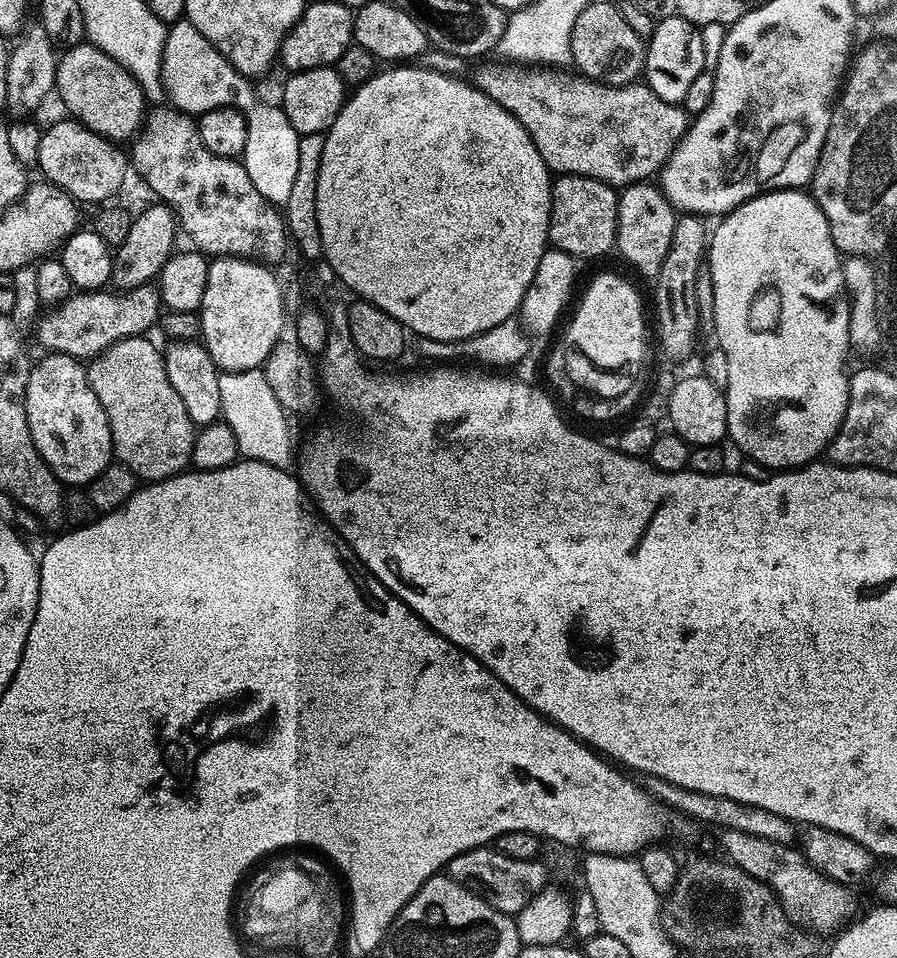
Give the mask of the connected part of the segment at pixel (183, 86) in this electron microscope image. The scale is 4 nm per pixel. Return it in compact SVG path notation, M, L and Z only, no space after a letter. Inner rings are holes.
M187 18L169 25L163 43L162 82L167 101L180 112L199 116L210 110L237 108L247 119L246 146L242 163L250 182L270 203L285 206L298 171L300 136L290 125L283 107L270 107L257 100L255 85L242 75L222 53L203 38Z

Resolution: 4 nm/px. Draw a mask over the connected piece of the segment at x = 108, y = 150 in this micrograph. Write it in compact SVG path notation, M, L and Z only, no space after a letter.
M75 118L60 120L41 131L38 156L35 163L45 181L84 204L100 204L108 200L124 184L124 175L129 175L130 160L123 147L100 136Z

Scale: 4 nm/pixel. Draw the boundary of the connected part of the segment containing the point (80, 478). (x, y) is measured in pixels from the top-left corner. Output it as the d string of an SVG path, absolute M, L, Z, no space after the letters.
M54 352L45 357L45 360L40 360L37 364L35 361L28 374L24 399L26 422L30 426L34 446L42 454L53 474L65 485L87 486L94 478L98 478L98 474L102 474L102 470L106 470L109 464L113 463L110 422L106 418L106 410L102 410L102 402L98 402L90 386L85 365L77 357L66 356L63 352Z

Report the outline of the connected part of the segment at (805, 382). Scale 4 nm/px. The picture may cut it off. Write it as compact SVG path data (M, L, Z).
M777 190L765 192L745 204L740 204L733 212L727 213L719 221L716 229L711 229L710 243L706 249L706 260L711 265L714 284L714 310L710 319L716 324L715 343L726 354L730 369L728 387L723 389L728 403L728 436L749 460L756 460L769 470L791 470L803 468L806 464L819 461L827 453L828 445L838 433L846 418L848 405L849 369L848 364L848 327L850 326L850 303L848 293L844 290L844 260L841 252L834 246L826 214L816 205L816 201L804 190Z

